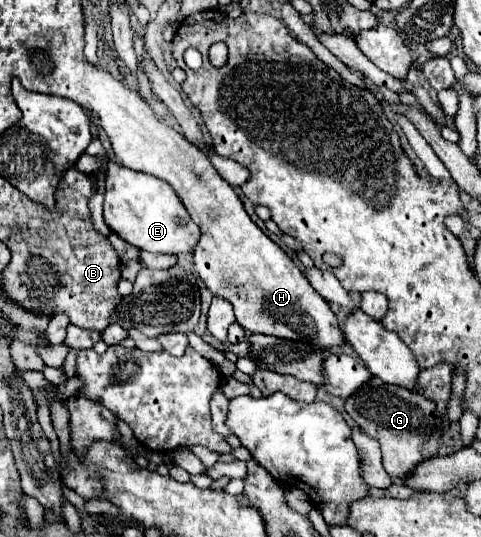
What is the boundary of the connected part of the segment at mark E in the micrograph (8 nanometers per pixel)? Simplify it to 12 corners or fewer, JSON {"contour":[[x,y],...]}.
{"contour":[[108,164],[104,220],[154,254],[200,240],[170,184]]}

